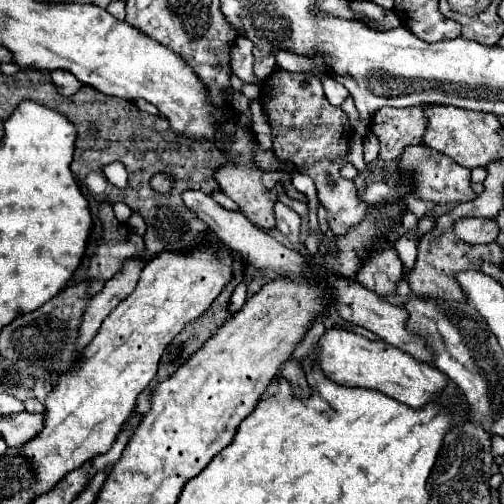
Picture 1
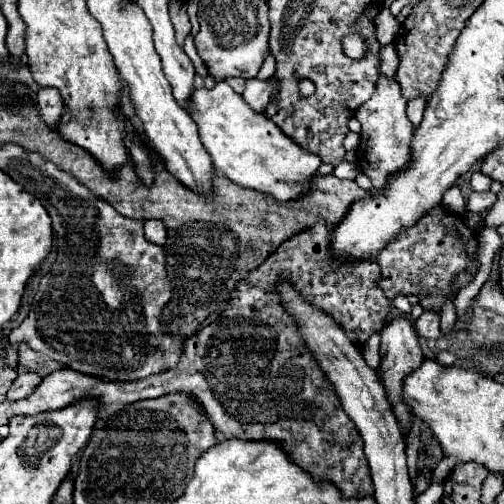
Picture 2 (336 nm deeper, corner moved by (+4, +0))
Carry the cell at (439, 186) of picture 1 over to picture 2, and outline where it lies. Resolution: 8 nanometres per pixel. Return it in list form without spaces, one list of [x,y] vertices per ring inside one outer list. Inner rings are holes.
[[[479,191],[479,193],[471,193],[469,201],[467,201],[467,209],[473,213],[483,213],[487,209],[491,209],[491,205],[495,203],[495,193],[491,191]]]

